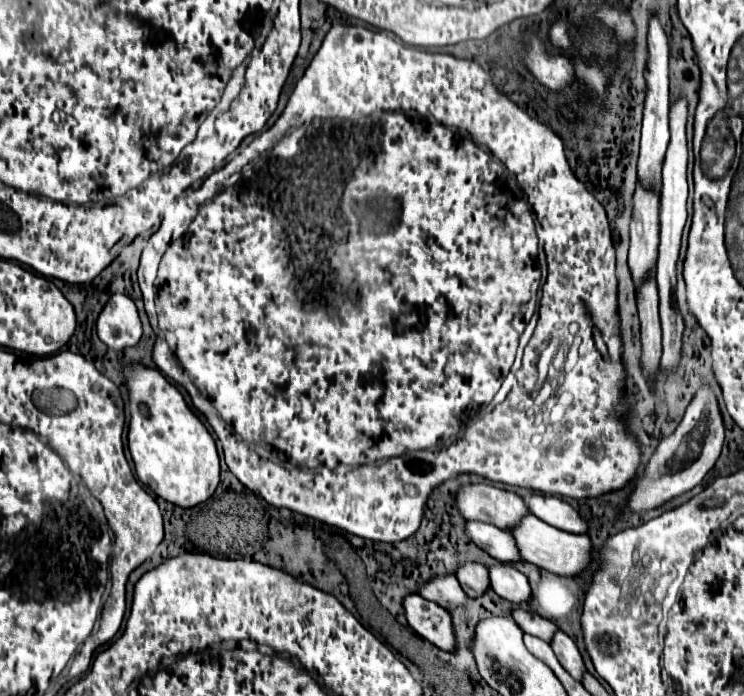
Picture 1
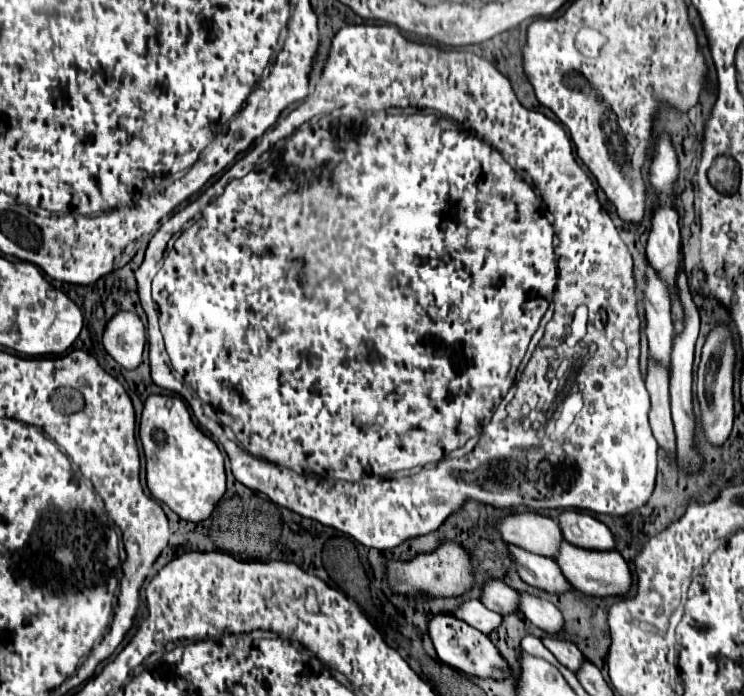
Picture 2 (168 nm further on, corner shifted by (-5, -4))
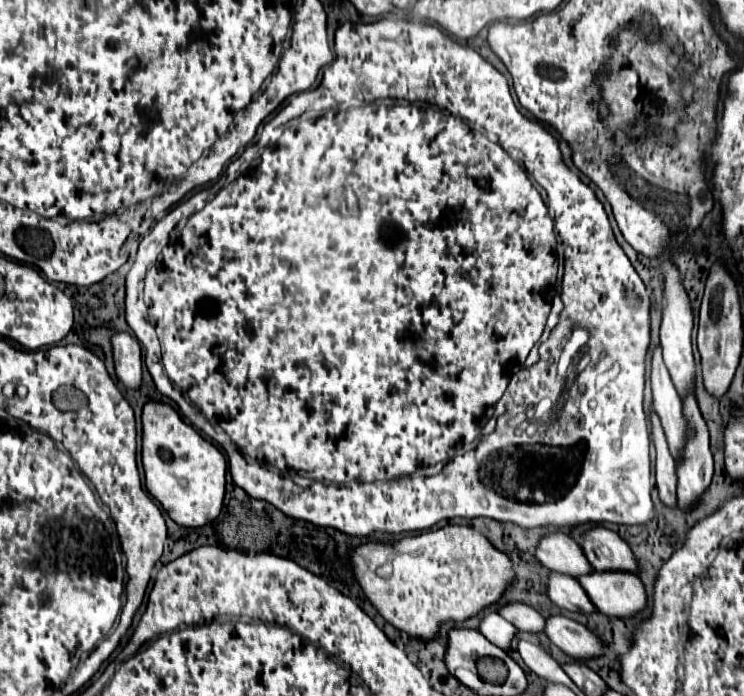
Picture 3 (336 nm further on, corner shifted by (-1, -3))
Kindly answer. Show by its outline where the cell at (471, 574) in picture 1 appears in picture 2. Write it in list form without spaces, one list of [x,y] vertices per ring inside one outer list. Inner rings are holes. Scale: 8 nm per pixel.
[[[489,580],[485,584],[481,602],[487,604],[489,610],[495,610],[501,616],[519,612],[519,592],[515,592],[501,580]]]

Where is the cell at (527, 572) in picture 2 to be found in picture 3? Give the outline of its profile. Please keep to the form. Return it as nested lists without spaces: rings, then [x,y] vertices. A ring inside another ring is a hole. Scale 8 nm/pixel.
[[[545,569],[545,575],[547,575],[547,595],[555,605],[567,611],[581,611],[581,613],[595,611],[595,605],[591,603],[583,587],[579,587],[575,577],[551,569]]]

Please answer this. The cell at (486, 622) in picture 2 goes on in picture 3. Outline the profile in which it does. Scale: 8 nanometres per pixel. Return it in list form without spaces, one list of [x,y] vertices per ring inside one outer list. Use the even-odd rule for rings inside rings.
[[[489,611],[483,615],[481,623],[479,623],[479,631],[497,647],[501,649],[509,649],[509,643],[517,631],[517,627],[513,627],[509,621],[505,621],[499,613]]]

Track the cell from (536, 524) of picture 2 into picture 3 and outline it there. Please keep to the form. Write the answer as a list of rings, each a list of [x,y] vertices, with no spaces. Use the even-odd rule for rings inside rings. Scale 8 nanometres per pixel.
[[[561,531],[547,533],[539,539],[535,547],[535,557],[547,569],[553,569],[565,575],[579,577],[591,571],[591,565],[587,563],[581,547],[575,543],[573,537]]]

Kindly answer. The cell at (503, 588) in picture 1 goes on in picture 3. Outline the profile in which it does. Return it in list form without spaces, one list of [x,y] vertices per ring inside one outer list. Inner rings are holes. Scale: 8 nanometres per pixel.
[[[551,615],[545,619],[543,633],[567,655],[577,661],[597,657],[603,649],[603,643],[581,623],[567,619],[563,615]]]

